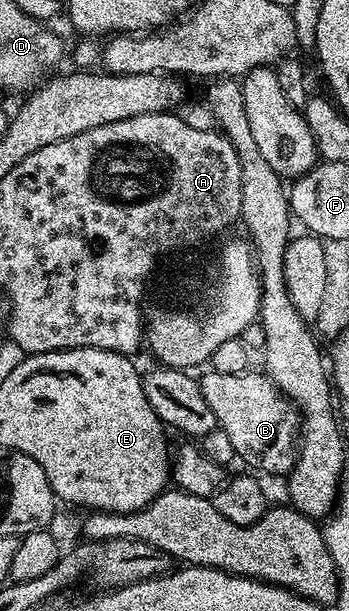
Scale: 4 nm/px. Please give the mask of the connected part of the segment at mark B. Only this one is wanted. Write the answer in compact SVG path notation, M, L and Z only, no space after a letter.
M252 370L243 372L234 381L235 397L227 396L232 377L210 374L201 380L201 391L215 411L215 419L233 438L233 446L240 453L259 456L259 464L267 472L286 477L295 467L297 437L301 432L301 412L266 375Z

